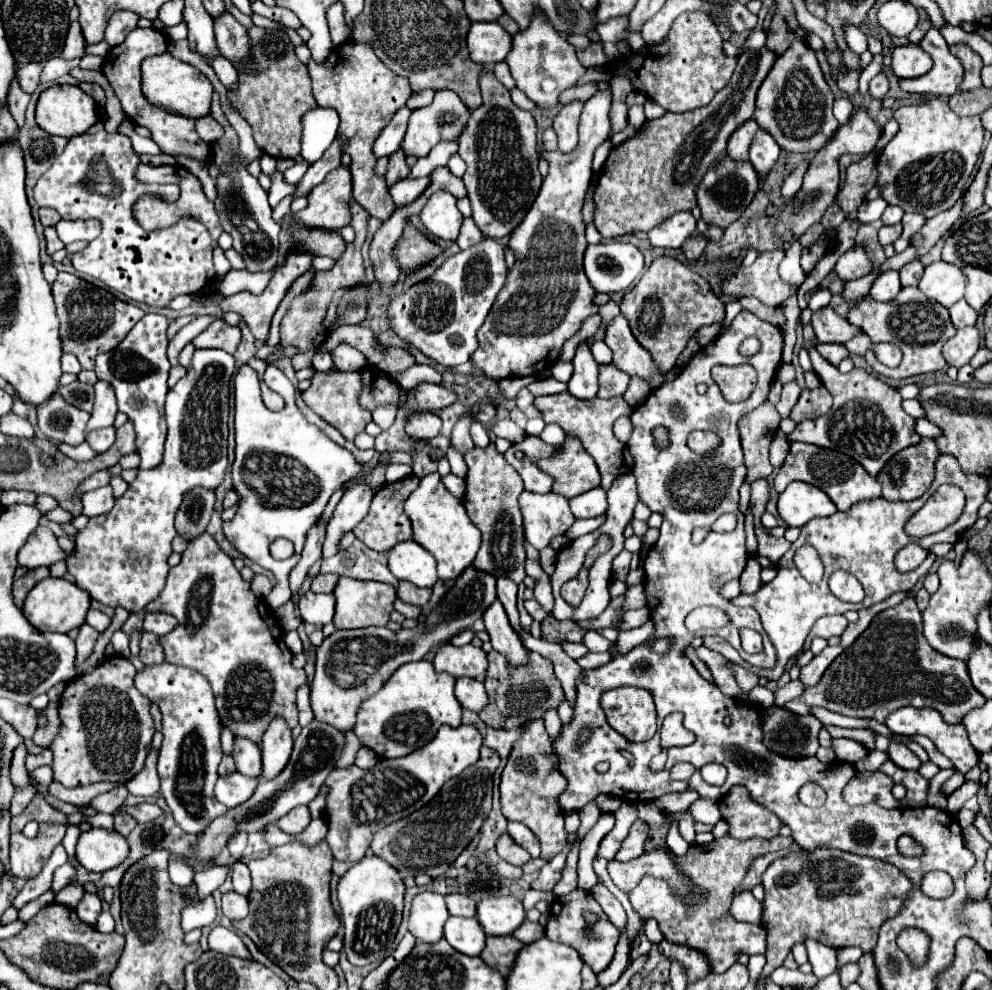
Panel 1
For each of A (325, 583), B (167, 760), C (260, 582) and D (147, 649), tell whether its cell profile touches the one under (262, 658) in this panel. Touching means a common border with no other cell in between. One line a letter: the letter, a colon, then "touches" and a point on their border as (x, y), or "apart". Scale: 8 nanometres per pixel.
A: apart
B: touches (206, 679)
C: touches (255, 593)
D: touches (162, 649)

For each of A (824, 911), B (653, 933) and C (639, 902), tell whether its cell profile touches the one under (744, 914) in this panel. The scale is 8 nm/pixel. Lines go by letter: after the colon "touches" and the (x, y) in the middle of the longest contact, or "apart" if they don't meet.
A: touches (762, 915)
B: apart
C: touches (740, 920)

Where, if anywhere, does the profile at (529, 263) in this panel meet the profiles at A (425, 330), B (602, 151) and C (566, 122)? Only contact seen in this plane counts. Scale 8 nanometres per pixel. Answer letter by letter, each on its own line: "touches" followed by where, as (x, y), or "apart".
A: touches (488, 314)
B: touches (592, 155)
C: touches (578, 133)

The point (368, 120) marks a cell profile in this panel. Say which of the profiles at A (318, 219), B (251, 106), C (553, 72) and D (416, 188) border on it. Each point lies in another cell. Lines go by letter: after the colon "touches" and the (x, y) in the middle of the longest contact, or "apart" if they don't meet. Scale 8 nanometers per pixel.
A: touches (352, 184)
B: touches (311, 85)
C: apart
D: touches (391, 198)

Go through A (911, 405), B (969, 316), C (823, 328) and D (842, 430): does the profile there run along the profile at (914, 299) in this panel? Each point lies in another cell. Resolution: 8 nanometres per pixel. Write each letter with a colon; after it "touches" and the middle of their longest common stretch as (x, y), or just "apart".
A: apart
B: touches (950, 319)
C: touches (853, 324)
D: touches (876, 374)

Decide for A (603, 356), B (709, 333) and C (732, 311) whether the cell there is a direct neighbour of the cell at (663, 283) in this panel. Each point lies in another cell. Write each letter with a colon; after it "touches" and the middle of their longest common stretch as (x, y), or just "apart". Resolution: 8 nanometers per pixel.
A: apart
B: touches (707, 325)
C: touches (724, 312)

